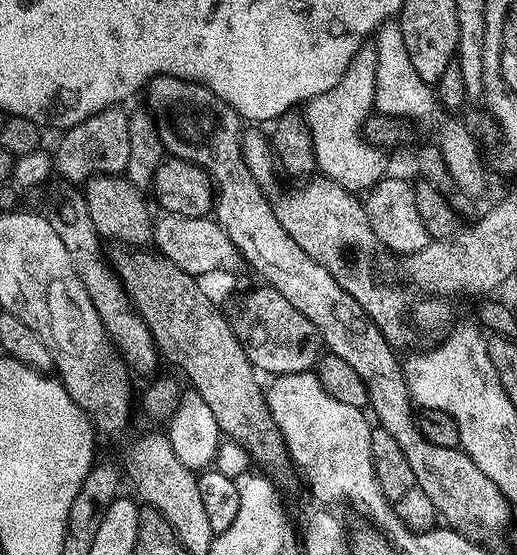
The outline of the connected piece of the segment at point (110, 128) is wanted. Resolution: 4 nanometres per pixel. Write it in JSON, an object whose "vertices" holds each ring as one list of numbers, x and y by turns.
{"vertices":[[118,105,99,110,62,135,59,151,54,151,57,174,71,182,86,183,97,174,122,175,129,164,129,114]]}

